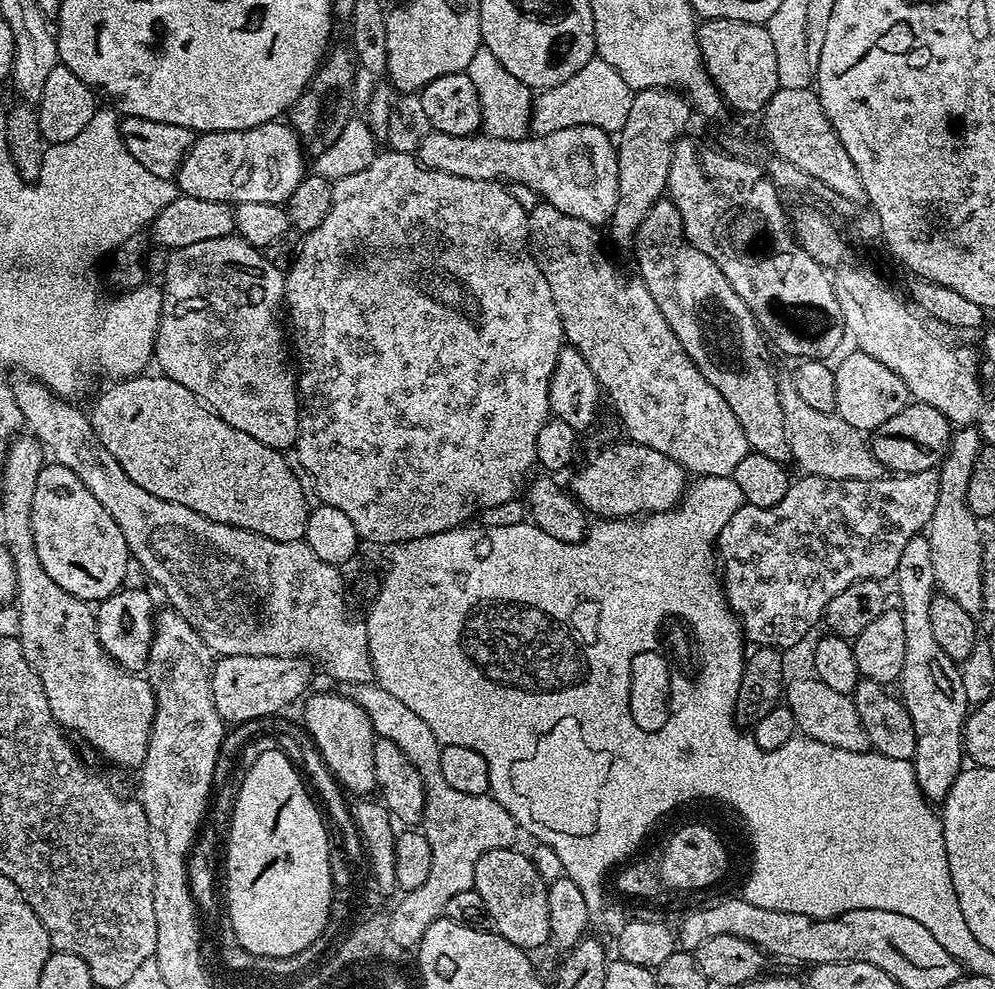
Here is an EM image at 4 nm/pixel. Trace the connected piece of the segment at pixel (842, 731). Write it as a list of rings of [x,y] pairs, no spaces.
[[[815,678],[789,679],[786,684],[786,706],[794,714],[797,729],[803,735],[818,742],[826,742],[826,746],[838,746],[838,750],[869,751],[868,735],[862,726],[862,718],[858,718],[858,710],[851,696],[838,694],[838,690],[830,690],[826,682]]]

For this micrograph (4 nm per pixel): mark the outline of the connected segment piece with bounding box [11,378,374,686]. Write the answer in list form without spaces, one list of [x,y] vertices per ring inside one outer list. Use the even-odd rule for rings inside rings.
[[[31,378],[19,379],[13,379],[11,385],[14,390],[14,402],[18,402],[18,407],[22,410],[27,431],[40,441],[41,445],[46,449],[47,455],[55,463],[74,470],[74,474],[78,474],[78,478],[82,478],[86,490],[90,490],[90,494],[94,494],[94,498],[98,498],[98,502],[102,502],[102,506],[106,506],[106,510],[114,518],[114,522],[118,522],[118,530],[122,530],[122,538],[126,538],[129,557],[135,563],[137,560],[145,574],[164,591],[164,596],[168,599],[167,607],[171,611],[179,612],[182,618],[186,618],[186,622],[190,622],[190,626],[194,626],[194,630],[198,630],[202,642],[206,642],[206,646],[210,646],[210,650],[217,657],[228,655],[309,657],[320,668],[321,666],[324,667],[334,679],[341,680],[342,683],[349,684],[349,686],[366,684],[373,679],[372,659],[368,653],[367,623],[363,619],[351,620],[348,617],[349,609],[347,607],[344,608],[340,604],[312,604],[312,596],[300,596],[300,588],[296,588],[296,572],[288,572],[288,556],[284,556],[284,548],[256,548],[256,532],[251,532],[245,528],[235,528],[233,524],[216,524],[210,518],[206,518],[186,506],[178,506],[178,502],[166,502],[162,498],[158,498],[154,494],[142,490],[142,486],[138,486],[138,482],[134,482],[124,473],[122,466],[118,462],[118,458],[114,458],[114,454],[110,454],[110,450],[106,450],[106,446],[102,446],[102,442],[98,442],[98,434],[94,434],[94,426],[92,425],[89,413],[85,409],[83,412],[82,409],[75,408],[72,402],[69,402],[65,397],[51,392],[40,380],[33,380]]]

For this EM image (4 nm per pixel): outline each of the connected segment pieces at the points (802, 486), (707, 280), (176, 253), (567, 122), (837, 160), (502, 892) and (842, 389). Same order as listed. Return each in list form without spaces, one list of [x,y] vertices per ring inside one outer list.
[[[936,470],[885,474],[880,480],[807,474],[800,477],[801,480],[793,479],[789,483],[782,502],[765,508],[743,504],[734,510],[730,522],[722,526],[716,539],[719,559],[720,556],[724,559],[724,597],[739,618],[745,637],[762,648],[789,650],[794,647],[815,624],[823,621],[830,598],[842,594],[846,586],[859,580],[884,582],[887,576],[888,579],[895,577],[898,558],[906,542],[927,529],[934,506],[938,506],[940,474]]]
[[[661,198],[650,214],[646,214],[636,231],[635,248],[639,279],[644,281],[646,290],[650,290],[682,350],[686,350],[694,366],[698,366],[706,382],[726,398],[726,406],[734,410],[734,418],[738,418],[742,434],[746,434],[749,449],[787,465],[792,454],[786,442],[778,372],[768,361],[770,348],[750,306],[738,298],[734,286],[730,286],[730,278],[722,274],[714,258],[689,242],[682,214],[671,199]]]
[[[233,234],[226,238],[209,238],[206,242],[194,242],[194,246],[173,248],[167,253],[168,261],[164,264],[164,284],[162,283],[162,314],[158,335],[156,335],[155,363],[160,363],[159,371],[174,382],[182,382],[186,390],[203,400],[212,411],[217,412],[234,430],[242,430],[242,434],[250,434],[250,438],[258,438],[258,442],[266,442],[266,446],[288,450],[296,443],[298,422],[300,421],[300,397],[298,395],[298,376],[290,363],[290,352],[284,349],[286,328],[280,325],[284,303],[285,273],[277,268],[261,249],[250,246],[245,240]]]
[[[595,56],[573,78],[556,87],[541,89],[533,97],[531,133],[545,136],[576,125],[592,125],[609,134],[618,134],[626,124],[634,96],[634,89],[623,81],[622,74],[604,59]]]
[[[780,88],[764,108],[762,113],[764,130],[775,155],[793,162],[811,177],[818,178],[830,190],[849,198],[857,204],[863,203],[867,196],[858,168],[850,159],[850,154],[838,138],[832,123],[822,110],[819,93],[812,88]]]
[[[515,847],[486,850],[482,858],[474,866],[474,888],[482,894],[482,902],[486,902],[486,910],[492,919],[491,927],[502,938],[506,938],[514,946],[525,950],[540,948],[550,940],[550,906],[546,906],[548,897],[548,884],[540,877],[538,869],[532,865],[532,860],[522,853],[516,852]]]
[[[852,350],[840,365],[835,365],[834,371],[838,390],[836,413],[860,431],[875,431],[910,403],[908,387],[902,382],[902,378],[898,378],[894,370],[890,370],[870,354]]]

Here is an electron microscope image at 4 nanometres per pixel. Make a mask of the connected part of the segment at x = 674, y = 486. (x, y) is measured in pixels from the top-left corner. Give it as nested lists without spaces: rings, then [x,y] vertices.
[[[622,440],[622,443],[598,453],[573,478],[570,490],[589,513],[600,518],[619,519],[640,513],[668,511],[683,499],[687,485],[687,471],[668,455]]]

